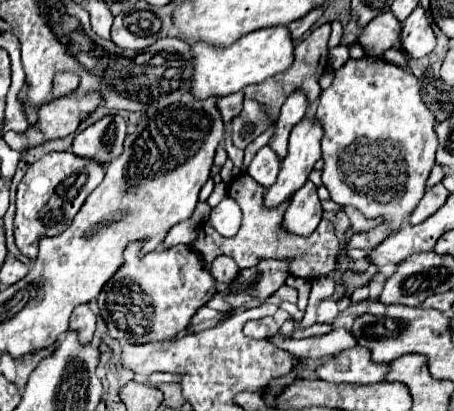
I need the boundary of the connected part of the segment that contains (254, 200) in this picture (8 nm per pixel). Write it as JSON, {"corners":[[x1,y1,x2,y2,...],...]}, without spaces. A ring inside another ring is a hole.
{"corners":[[248,174,238,176,232,184,230,184,230,196,236,200,236,204,242,210,242,226,238,230,238,234,234,238,224,238,220,236,210,222,202,222,200,224,200,232,198,238,190,244,190,248,206,262,210,264,216,256,230,256,236,260,238,268,250,268,256,266,260,260,288,260,290,262,290,272,294,276,300,278,320,278,320,276,330,276,336,264,336,254,338,254,338,238,334,236,334,228,330,222,322,222,310,236,294,236,282,230,282,214,288,206,288,202,284,202,282,206,268,210,264,208,264,188,260,184,256,184]]}

